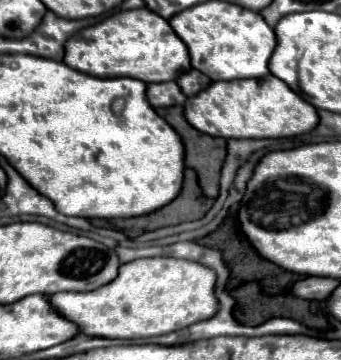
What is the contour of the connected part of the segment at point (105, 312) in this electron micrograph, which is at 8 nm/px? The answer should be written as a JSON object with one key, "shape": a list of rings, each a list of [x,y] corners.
{"shape":[[[150,257],[150,259],[138,259],[120,265],[118,277],[110,285],[102,285],[90,293],[54,293],[48,297],[48,301],[64,319],[78,325],[78,331],[84,335],[108,337],[108,339],[116,339],[116,337],[144,339],[144,337],[166,335],[212,317],[218,307],[214,297],[214,281],[216,281],[214,271],[194,261],[172,259],[172,257]]]}

